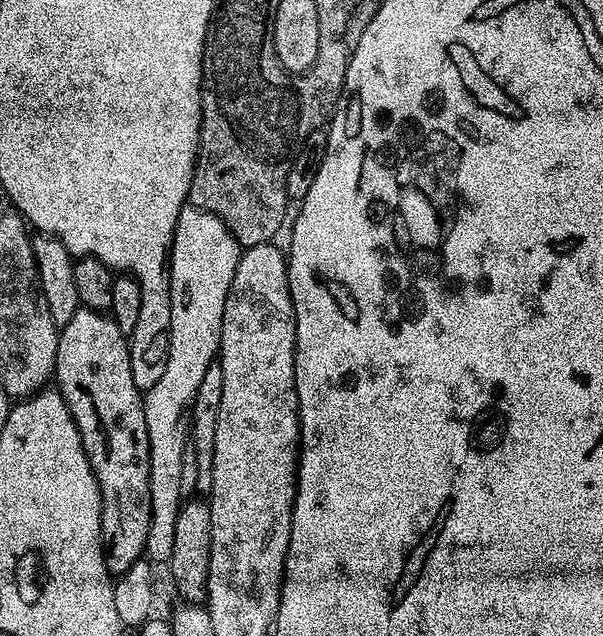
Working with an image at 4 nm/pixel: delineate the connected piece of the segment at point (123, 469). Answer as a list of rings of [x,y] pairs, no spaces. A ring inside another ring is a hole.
[[[79,308],[72,320],[60,327],[58,345],[53,381],[72,412],[82,447],[100,488],[106,567],[111,575],[120,576],[143,557],[150,527],[150,449],[142,407],[144,394],[136,388],[136,371],[130,363],[132,347],[109,313],[85,308]]]

